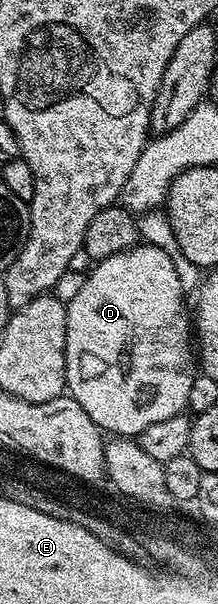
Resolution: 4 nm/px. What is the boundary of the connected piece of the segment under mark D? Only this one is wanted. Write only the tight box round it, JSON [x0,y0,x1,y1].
[65,243,199,438]

